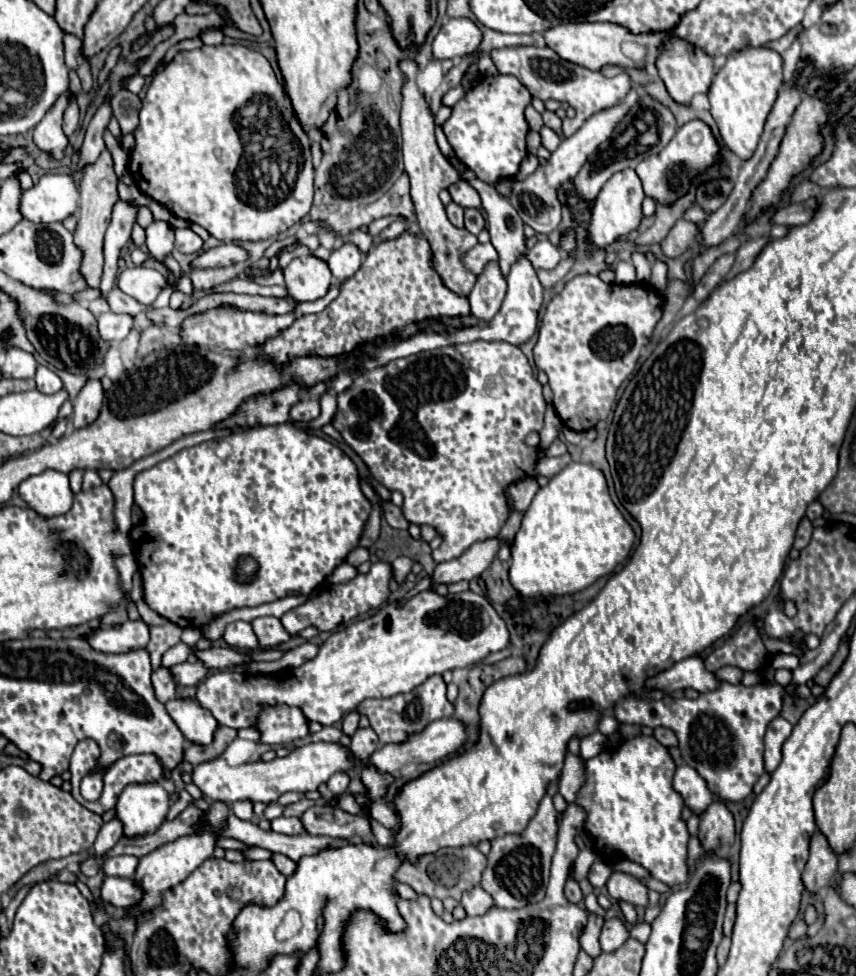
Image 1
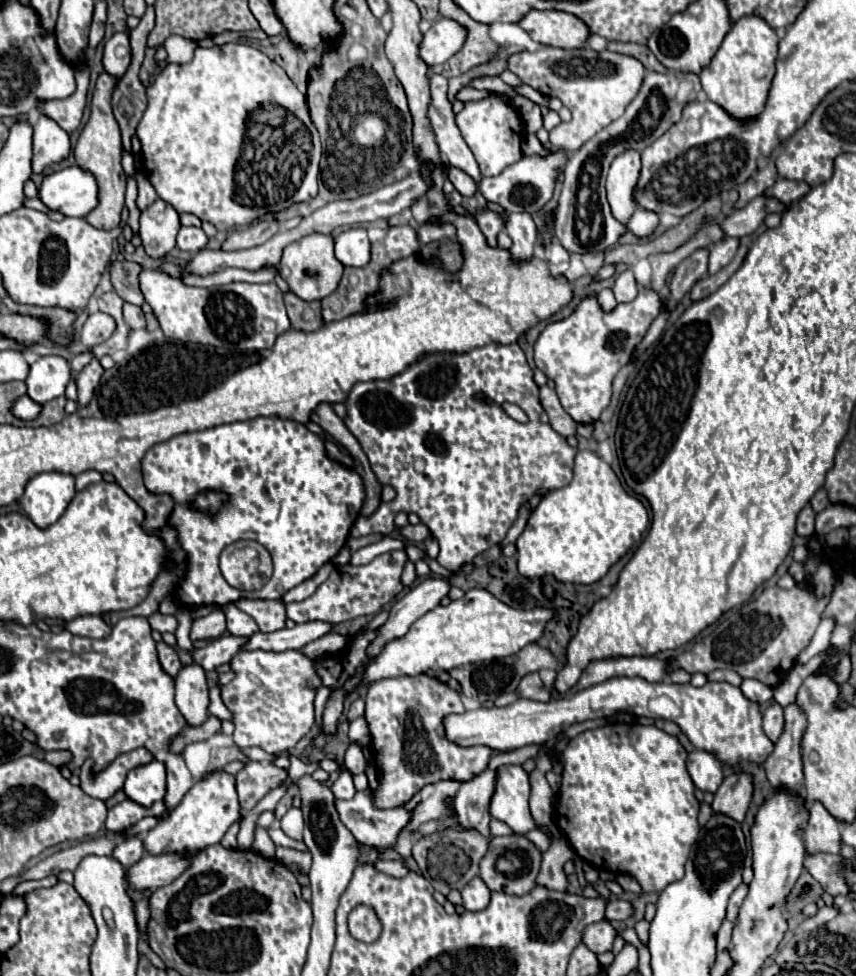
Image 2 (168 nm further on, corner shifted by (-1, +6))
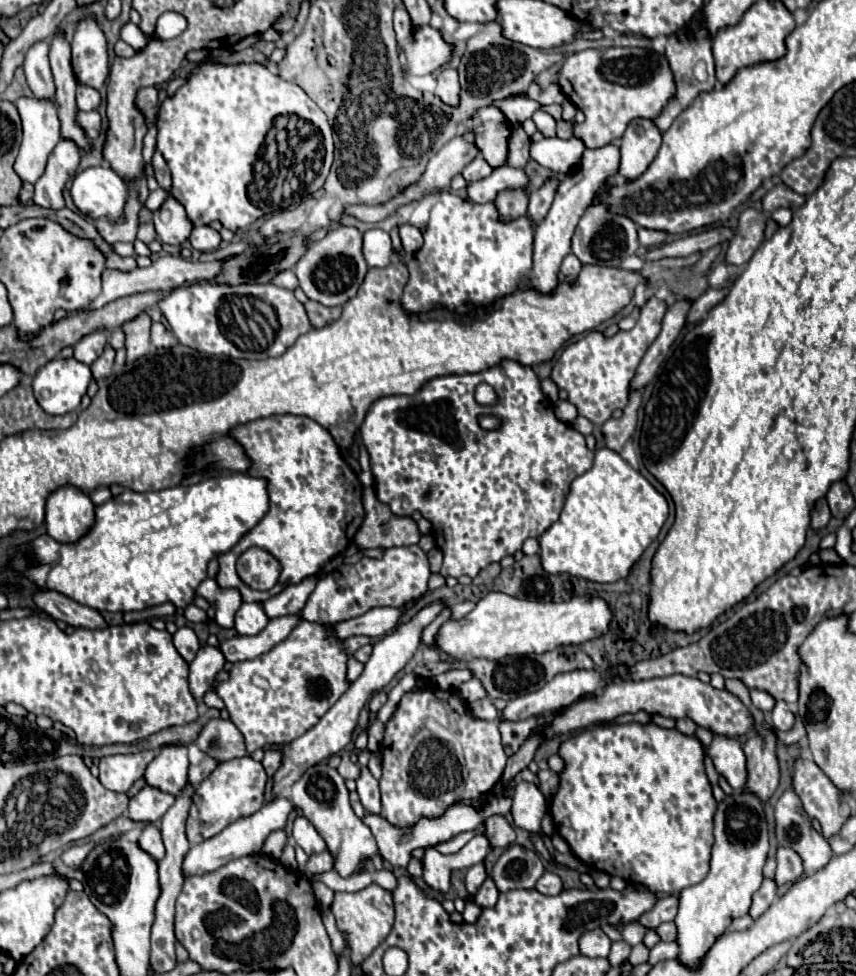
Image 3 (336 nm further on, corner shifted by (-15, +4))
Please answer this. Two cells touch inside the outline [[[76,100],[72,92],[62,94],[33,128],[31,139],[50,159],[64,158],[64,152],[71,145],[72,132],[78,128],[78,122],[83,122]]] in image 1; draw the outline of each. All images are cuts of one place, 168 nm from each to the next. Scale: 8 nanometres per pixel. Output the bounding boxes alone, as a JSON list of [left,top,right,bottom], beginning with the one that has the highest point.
[[63,92,83,138],[31,93,71,161]]

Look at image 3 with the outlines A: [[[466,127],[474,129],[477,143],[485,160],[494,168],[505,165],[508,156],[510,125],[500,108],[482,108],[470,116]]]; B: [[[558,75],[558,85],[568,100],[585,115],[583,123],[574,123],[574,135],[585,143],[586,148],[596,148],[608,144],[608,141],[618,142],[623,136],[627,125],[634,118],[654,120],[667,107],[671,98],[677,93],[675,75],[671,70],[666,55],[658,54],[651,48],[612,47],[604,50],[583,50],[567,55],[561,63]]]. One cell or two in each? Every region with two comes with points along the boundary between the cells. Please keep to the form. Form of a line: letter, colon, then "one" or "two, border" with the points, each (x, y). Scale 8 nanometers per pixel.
A: one
B: one

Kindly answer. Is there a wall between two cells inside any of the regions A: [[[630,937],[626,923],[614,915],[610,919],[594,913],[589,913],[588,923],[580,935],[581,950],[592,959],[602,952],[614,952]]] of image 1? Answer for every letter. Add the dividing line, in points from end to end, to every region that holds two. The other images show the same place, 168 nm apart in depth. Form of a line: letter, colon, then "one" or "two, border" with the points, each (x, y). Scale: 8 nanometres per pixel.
A: two, border (605, 919), (598, 936), (599, 947), (602, 951)

